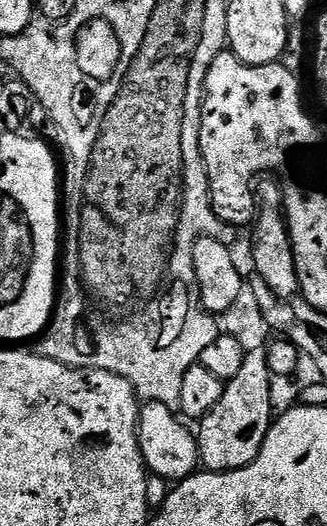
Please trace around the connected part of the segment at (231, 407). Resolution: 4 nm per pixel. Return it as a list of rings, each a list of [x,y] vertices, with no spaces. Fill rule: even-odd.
[[[264,349],[251,351],[246,353],[245,359],[243,360],[243,368],[239,368],[238,374],[231,379],[230,382],[225,383],[225,391],[223,396],[219,400],[219,404],[215,404],[215,408],[211,408],[211,412],[205,418],[200,419],[199,426],[201,430],[196,431],[197,436],[197,447],[201,453],[201,466],[204,467],[206,471],[212,472],[214,474],[226,474],[229,470],[238,470],[239,468],[247,468],[252,462],[256,460],[259,456],[259,452],[263,448],[263,444],[267,440],[269,435],[269,427],[273,425],[275,421],[275,413],[271,406],[271,380],[273,375],[269,372],[268,356]]]

